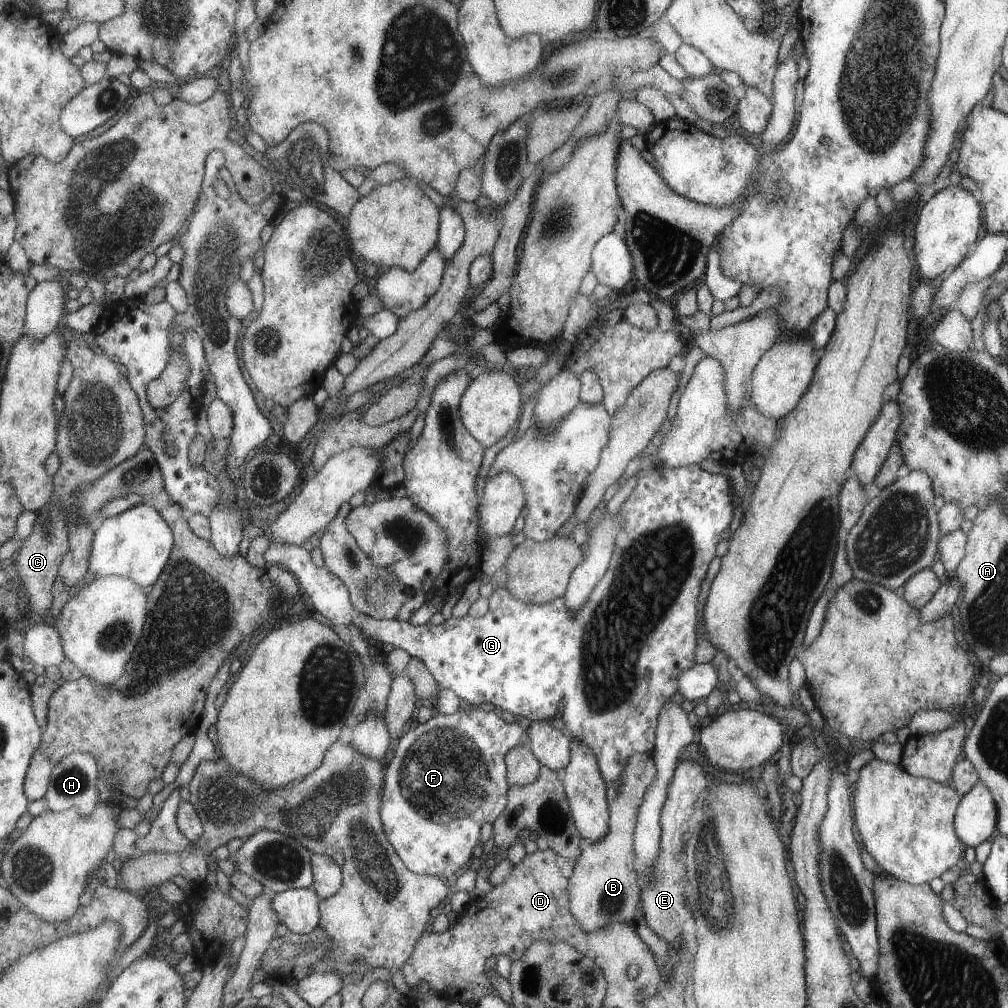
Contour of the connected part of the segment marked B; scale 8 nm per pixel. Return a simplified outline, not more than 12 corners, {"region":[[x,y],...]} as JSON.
{"region":[[633,753],[606,783],[609,830],[579,841],[567,883],[585,931],[631,922],[638,808],[657,769]]}

